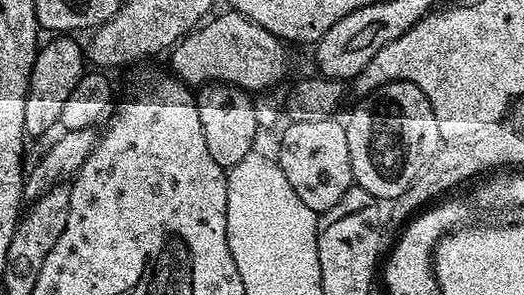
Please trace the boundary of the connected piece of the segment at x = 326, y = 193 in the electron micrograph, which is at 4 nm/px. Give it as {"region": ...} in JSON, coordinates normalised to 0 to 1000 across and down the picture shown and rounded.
{"region":[[[630,400],[597,414],[552,414],[542,434],[544,451],[536,461],[536,492],[525,512],[525,539],[540,590],[548,590],[555,644],[571,658],[578,698],[595,719],[611,725],[632,712],[632,698],[639,698],[639,685],[647,685],[647,671],[655,671],[655,658],[676,634],[670,519],[662,498],[656,417],[649,403]]]}

